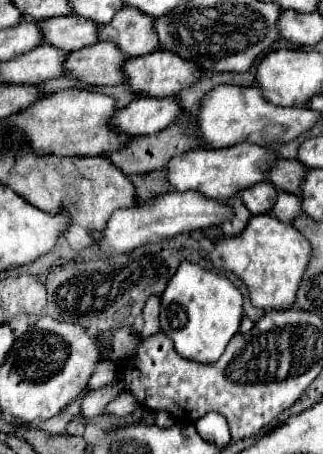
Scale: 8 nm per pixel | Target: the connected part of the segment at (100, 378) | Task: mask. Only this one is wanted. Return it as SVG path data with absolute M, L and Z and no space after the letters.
M105 359L105 361L101 361L101 363L95 367L95 371L93 371L87 387L89 387L89 389L99 389L99 387L111 383L113 377L115 377L115 365Z

